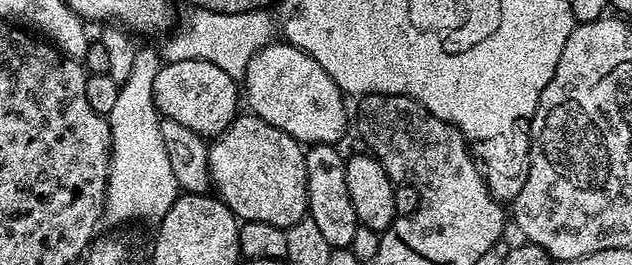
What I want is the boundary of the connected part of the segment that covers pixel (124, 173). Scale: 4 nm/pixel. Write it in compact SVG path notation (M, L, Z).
M139 47L136 51L136 62L132 62L132 74L118 89L116 103L109 114L110 122L110 173L106 179L105 215L110 216L114 224L126 224L133 216L147 220L150 226L157 225L159 220L168 214L168 210L178 201L180 189L176 177L172 174L172 165L168 163L168 150L160 139L160 119L158 109L154 106L154 83L156 74L163 66L159 49Z

